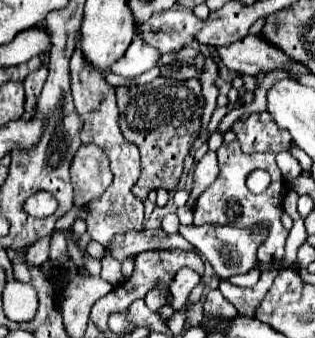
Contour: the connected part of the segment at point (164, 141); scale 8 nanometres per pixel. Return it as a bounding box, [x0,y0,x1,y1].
[117,77,205,199]

